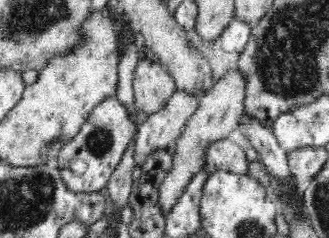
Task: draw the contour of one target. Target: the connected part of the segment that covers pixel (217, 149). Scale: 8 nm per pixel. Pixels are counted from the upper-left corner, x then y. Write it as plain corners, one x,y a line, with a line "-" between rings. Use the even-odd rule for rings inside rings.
227,137
206,142
203,148
203,160
222,171
247,173
248,170
245,152

